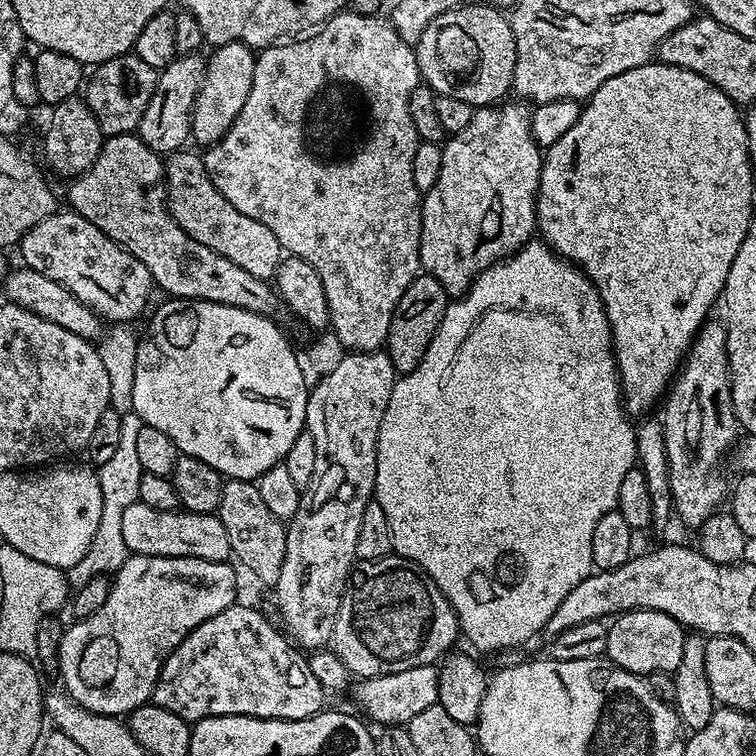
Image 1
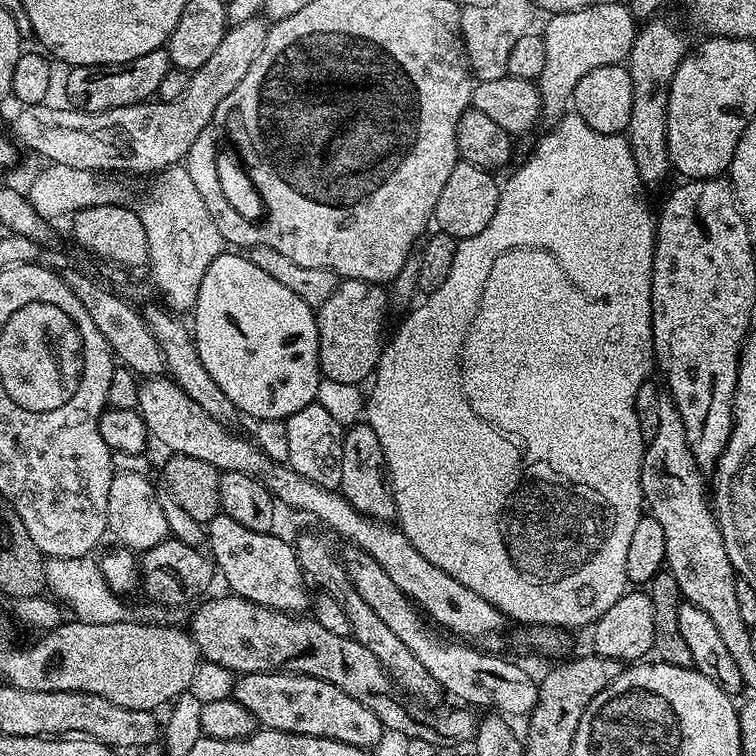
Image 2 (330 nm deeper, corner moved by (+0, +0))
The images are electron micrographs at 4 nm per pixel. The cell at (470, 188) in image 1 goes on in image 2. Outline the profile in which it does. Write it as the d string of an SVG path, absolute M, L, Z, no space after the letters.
M627 3L586 6L573 12L558 12L547 17L548 25L542 29L546 46L546 66L538 81L540 103L545 117L555 122L569 111L574 86L598 66L624 64L638 31L637 17Z

